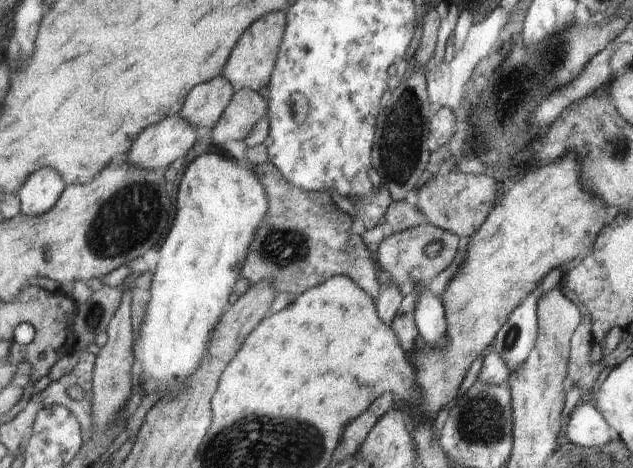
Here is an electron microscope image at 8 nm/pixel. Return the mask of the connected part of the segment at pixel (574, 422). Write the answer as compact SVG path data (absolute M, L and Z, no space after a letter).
M582 401L568 417L564 437L575 445L601 447L614 436L605 417L592 402Z

